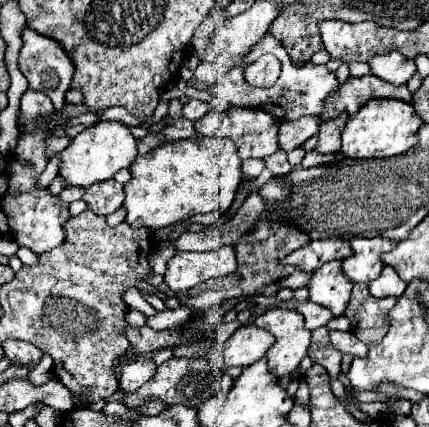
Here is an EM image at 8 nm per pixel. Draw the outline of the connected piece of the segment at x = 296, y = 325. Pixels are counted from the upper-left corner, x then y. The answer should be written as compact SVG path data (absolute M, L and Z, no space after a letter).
M270 308L254 324L276 336L276 344L266 356L270 372L280 378L290 376L310 346L310 330L304 328L304 316L290 308Z

